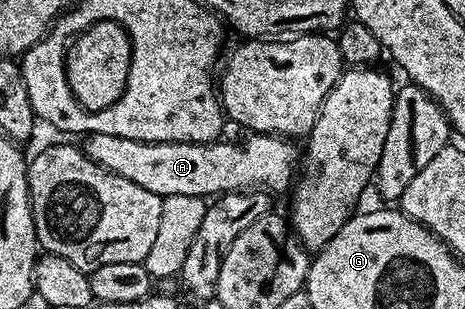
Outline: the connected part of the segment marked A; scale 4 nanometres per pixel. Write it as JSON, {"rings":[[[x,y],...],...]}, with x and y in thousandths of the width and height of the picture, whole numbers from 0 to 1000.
{"rings":[[[198,427],[174,460],[178,502],[191,518],[234,557],[269,570],[269,583],[286,583],[286,595],[329,621],[346,644],[424,634],[439,647],[495,628],[499,615],[555,608],[576,621],[624,618],[637,573],[634,534],[647,524],[645,489],[641,498],[634,472],[632,456],[615,447],[551,430],[514,460],[305,460],[277,453],[277,440]]]}

